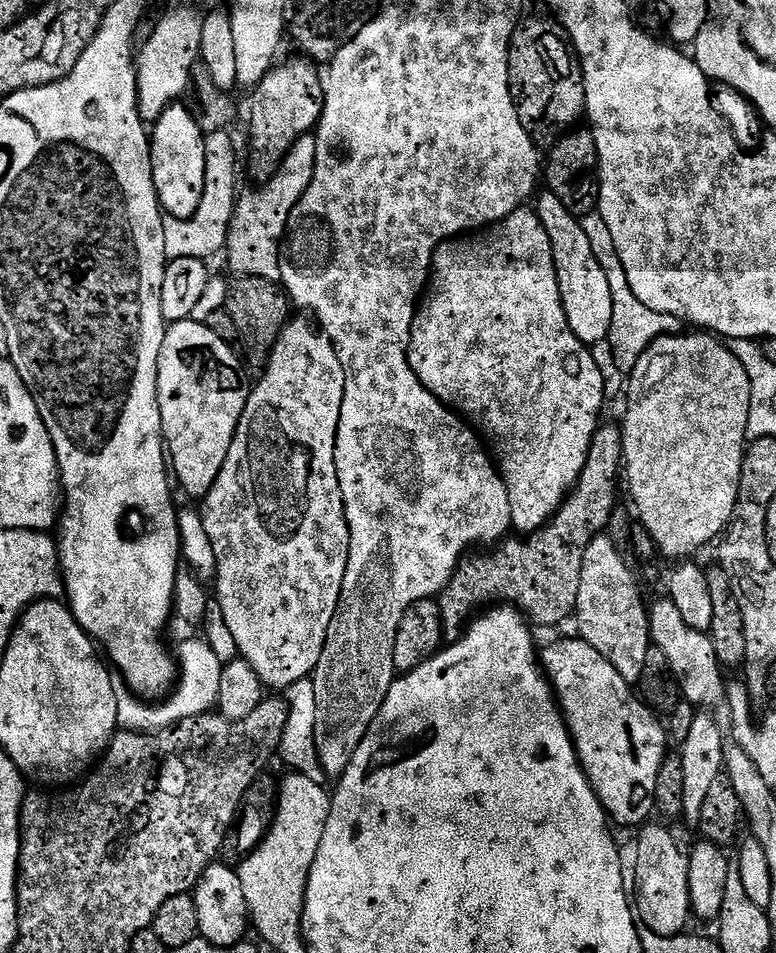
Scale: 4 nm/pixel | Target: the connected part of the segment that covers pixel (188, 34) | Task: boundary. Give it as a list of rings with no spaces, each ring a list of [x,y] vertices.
[[[184,4],[173,12],[168,12],[157,19],[156,29],[152,36],[138,52],[135,60],[136,85],[138,86],[138,102],[140,103],[140,116],[146,122],[159,120],[160,115],[167,108],[181,99],[183,94],[194,80],[192,67],[197,67],[200,60],[200,47],[202,46],[202,26],[204,16],[196,8]]]

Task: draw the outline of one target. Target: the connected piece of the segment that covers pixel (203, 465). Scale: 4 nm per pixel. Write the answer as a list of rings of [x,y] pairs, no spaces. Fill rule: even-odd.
[[[191,319],[168,324],[164,333],[158,358],[158,406],[162,414],[167,459],[175,483],[180,483],[188,496],[203,498],[214,486],[214,482],[218,482],[218,474],[222,474],[226,454],[230,454],[238,422],[242,419],[242,410],[246,410],[248,396],[254,387],[253,381],[248,381],[248,372],[239,354],[232,348],[235,347],[229,341],[218,338],[218,334],[214,334],[207,323]]]

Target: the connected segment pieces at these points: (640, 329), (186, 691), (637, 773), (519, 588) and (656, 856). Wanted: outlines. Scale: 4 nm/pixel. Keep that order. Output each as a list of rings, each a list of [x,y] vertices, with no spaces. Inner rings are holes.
[[[599,211],[583,217],[582,223],[586,238],[590,238],[590,246],[594,246],[594,258],[598,258],[598,262],[602,262],[602,270],[606,270],[606,279],[610,281],[610,298],[614,298],[614,318],[610,322],[606,344],[612,347],[617,366],[624,374],[631,374],[645,350],[658,338],[677,335],[681,331],[682,321],[670,314],[658,314],[658,310],[650,310],[650,306],[642,306],[642,302],[634,298],[634,290],[630,290],[630,282],[626,282],[626,270],[622,270],[622,258],[618,258],[618,250],[614,250],[610,226],[606,226]]]
[[[202,638],[186,641],[176,650],[178,659],[178,679],[175,688],[168,697],[159,702],[149,702],[140,699],[131,692],[122,676],[113,675],[115,698],[118,701],[118,726],[129,732],[154,732],[168,728],[181,721],[182,718],[196,717],[198,714],[213,711],[218,698],[221,682],[223,659]]]
[[[577,639],[575,643],[556,640],[545,652],[543,649],[542,671],[552,685],[564,722],[572,736],[572,744],[576,747],[576,756],[604,811],[615,823],[617,820],[620,824],[643,825],[651,817],[648,815],[653,815],[654,812],[654,782],[658,782],[658,770],[669,751],[669,733],[663,723],[660,725],[661,717],[644,703],[634,691],[633,685],[627,684],[622,674],[618,674],[618,670],[610,666],[605,656],[598,654],[598,650],[594,650],[594,646],[590,646],[585,640]]]
[[[601,423],[592,439],[586,466],[576,487],[548,523],[527,537],[528,544],[508,538],[495,549],[497,552],[493,556],[488,553],[491,551],[484,550],[481,556],[469,555],[461,559],[455,574],[438,597],[443,623],[449,629],[459,629],[469,619],[468,612],[475,613],[485,606],[495,605],[497,601],[519,610],[533,625],[541,624],[544,628],[562,623],[567,616],[569,619],[576,611],[578,586],[582,586],[586,548],[612,520],[612,511],[616,508],[616,483],[619,480],[621,483],[623,462],[624,433],[621,425]]]
[[[648,822],[639,829],[640,837],[635,837],[638,846],[638,874],[634,893],[634,912],[639,920],[646,922],[650,930],[659,936],[678,936],[685,931],[688,920],[693,919],[692,903],[690,902],[690,882],[688,881],[688,852],[680,849],[676,836],[668,828],[660,824]]]

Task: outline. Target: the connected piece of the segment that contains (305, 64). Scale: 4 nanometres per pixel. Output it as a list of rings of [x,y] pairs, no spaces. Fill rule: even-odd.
[[[300,58],[304,60],[288,60],[283,64],[283,62],[277,63],[271,70],[267,72],[262,78],[262,82],[257,84],[254,91],[251,93],[252,96],[252,161],[249,162],[248,168],[252,171],[252,176],[256,179],[255,183],[257,185],[262,185],[268,183],[268,181],[274,178],[274,174],[279,168],[284,165],[284,159],[287,158],[289,150],[295,146],[302,137],[309,135],[315,129],[316,125],[320,123],[320,115],[324,109],[324,86],[322,83],[322,72],[320,72],[315,63],[308,58]]]

